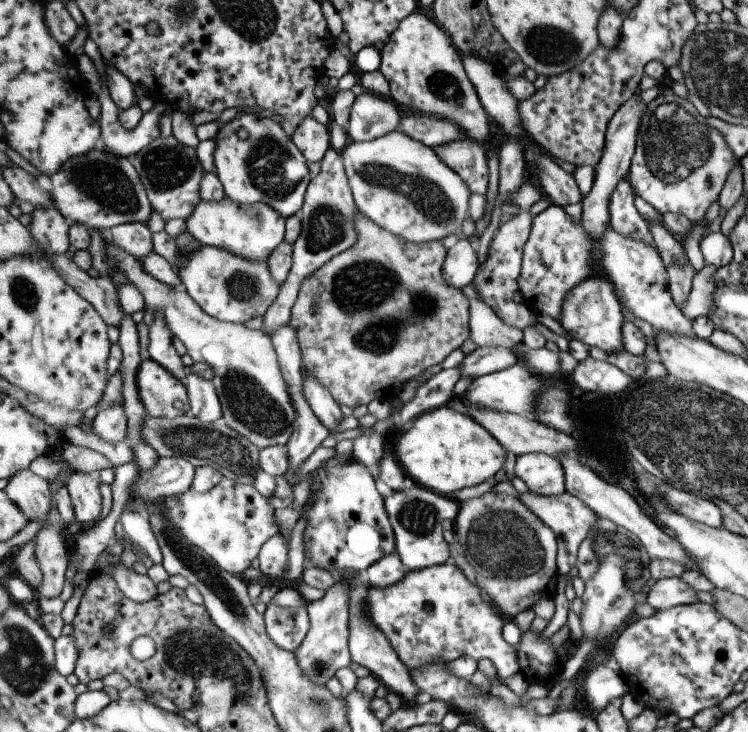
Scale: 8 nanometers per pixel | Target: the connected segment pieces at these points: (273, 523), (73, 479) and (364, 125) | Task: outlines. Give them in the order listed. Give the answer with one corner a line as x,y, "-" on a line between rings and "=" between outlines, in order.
237,481
237,484
218,484
209,492
199,492
193,488
183,492
181,496
175,498
162,498
163,512
167,518
179,528
179,532
188,538
195,546
201,548
207,553
217,566
229,574
241,575
245,572
253,560
258,558
263,546
267,540
280,533
280,524
276,518
276,508
271,504
271,499
263,496
258,488
253,484
243,484
=
75,471
66,483
81,527
99,523
105,503
101,494
101,481
99,474
=
367,91
360,93
349,114
348,142
369,142
397,130
403,116
399,104

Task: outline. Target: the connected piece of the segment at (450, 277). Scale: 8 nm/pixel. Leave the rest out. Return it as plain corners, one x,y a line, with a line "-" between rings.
462,237
455,246
448,249
445,264
443,264
443,276
453,288
461,290
473,283
479,268
476,244

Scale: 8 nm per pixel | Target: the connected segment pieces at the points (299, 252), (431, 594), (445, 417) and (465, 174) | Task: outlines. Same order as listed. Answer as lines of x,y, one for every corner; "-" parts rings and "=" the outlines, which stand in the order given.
331,147
325,158
322,158
320,166
320,173
311,179
305,204
299,212
303,228
299,240
293,245
291,272
279,291
278,299
263,316
263,332
267,332
269,336
273,336
273,332
277,332
279,328
290,323
292,310
299,292
301,292
303,282
319,270
323,264
327,264
331,258
335,258
357,244
355,216
359,210
341,151
336,151
=
439,564
429,566
423,570
408,571
407,576
401,582
393,586
370,586
367,596
367,614
373,618
377,628
391,640
393,648
397,650
399,658
410,668
429,666
433,662
453,662
459,656
467,655
475,658
477,662
483,659
491,659
497,666
497,675
503,680
509,680
521,670
519,656
515,645
509,644
503,638
505,620
502,612
490,600
478,583
471,582
461,568
453,564
=
453,405
442,406
419,416
409,430
401,433
394,452
400,466
416,484
447,497
452,497
457,490
481,484
491,477
494,478
507,460
505,446
473,416
=
466,136
463,140
453,140
453,142
447,142
447,144
443,144
443,146
435,147
434,150
440,157
442,157
445,164
450,165
455,172
459,173
459,176
463,177
463,180
467,182
467,186
473,190
473,193
488,193
490,183
490,162
487,145
479,144

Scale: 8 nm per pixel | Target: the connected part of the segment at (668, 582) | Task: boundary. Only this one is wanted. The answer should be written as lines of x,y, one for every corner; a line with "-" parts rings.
679,577
657,579
650,583
645,602
653,610
659,612
659,610
667,610
677,604
685,605
698,602
695,592
696,590
693,590
689,584
679,580

